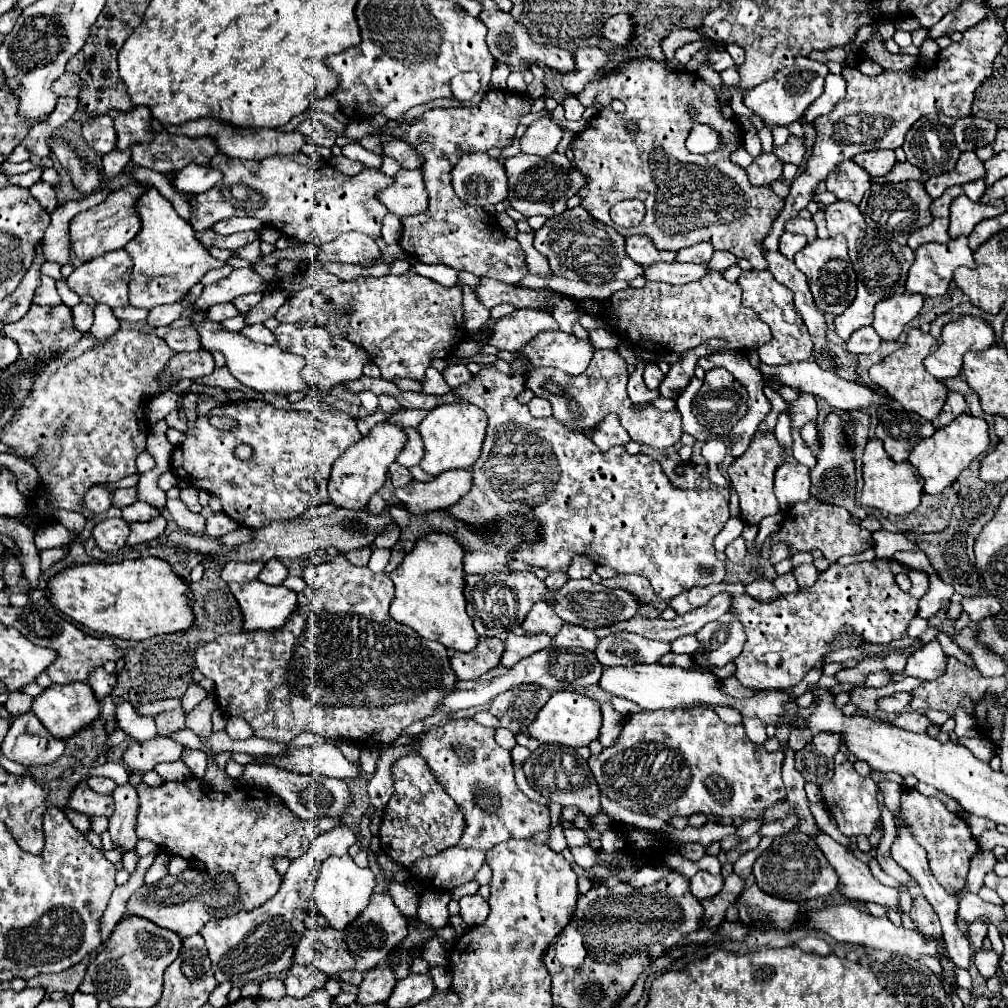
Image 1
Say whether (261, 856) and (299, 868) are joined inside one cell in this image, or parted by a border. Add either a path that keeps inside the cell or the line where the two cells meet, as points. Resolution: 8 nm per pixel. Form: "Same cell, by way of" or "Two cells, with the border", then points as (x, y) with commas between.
Two cells, with the border (291, 860), (304, 855), (310, 848), (312, 841), (317, 839), (321, 833)

